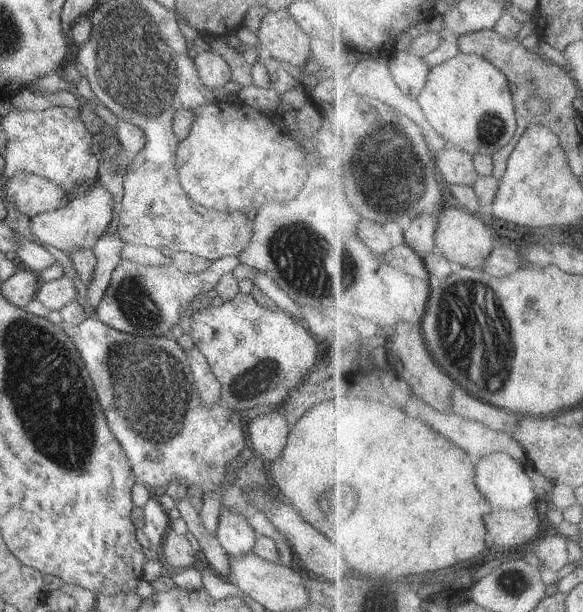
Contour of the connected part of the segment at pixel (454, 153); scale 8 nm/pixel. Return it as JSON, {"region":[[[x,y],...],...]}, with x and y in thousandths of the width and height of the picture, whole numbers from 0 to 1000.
{"region":[[[756,245],[750,252],[750,271],[756,286],[763,288],[767,301],[813,306],[822,297],[823,283],[815,266],[815,253],[787,245]]]}

